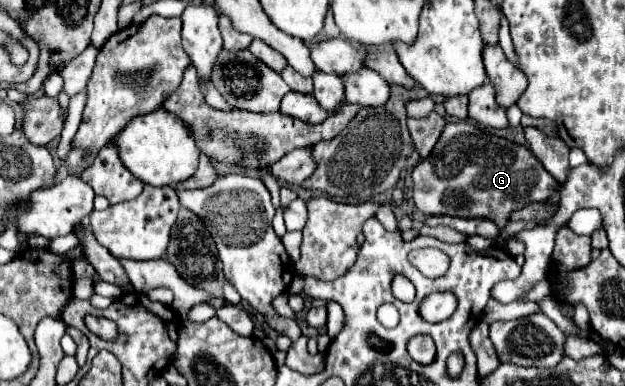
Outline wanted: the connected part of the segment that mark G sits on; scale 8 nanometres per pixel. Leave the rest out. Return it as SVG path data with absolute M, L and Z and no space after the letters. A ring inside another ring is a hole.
M469 122L447 124L435 150L429 158L421 160L413 170L413 198L423 214L459 214L459 216L485 216L493 218L499 228L507 224L513 210L527 206L533 200L545 200L557 192L557 180L541 166L541 162L521 144L509 142L505 138L489 136Z

